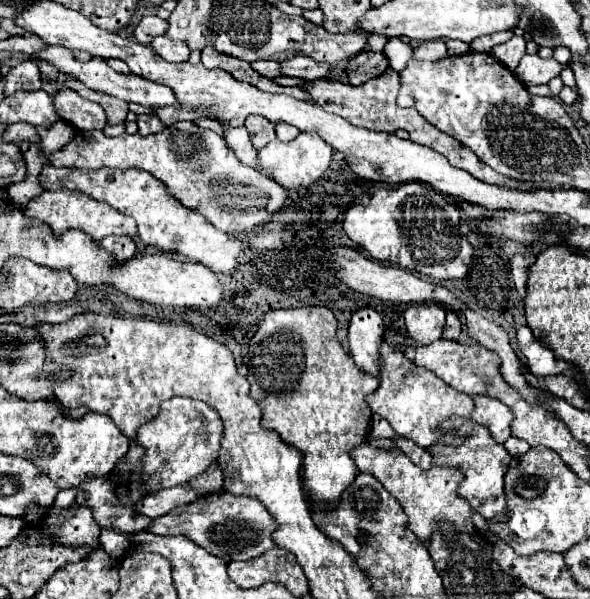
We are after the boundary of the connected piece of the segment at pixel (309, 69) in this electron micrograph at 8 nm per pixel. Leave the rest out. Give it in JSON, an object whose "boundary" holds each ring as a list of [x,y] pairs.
{"boundary":[[[296,55],[282,63],[282,75],[290,77],[302,77],[302,79],[326,79],[332,67],[328,63],[318,63],[312,57]]]}

